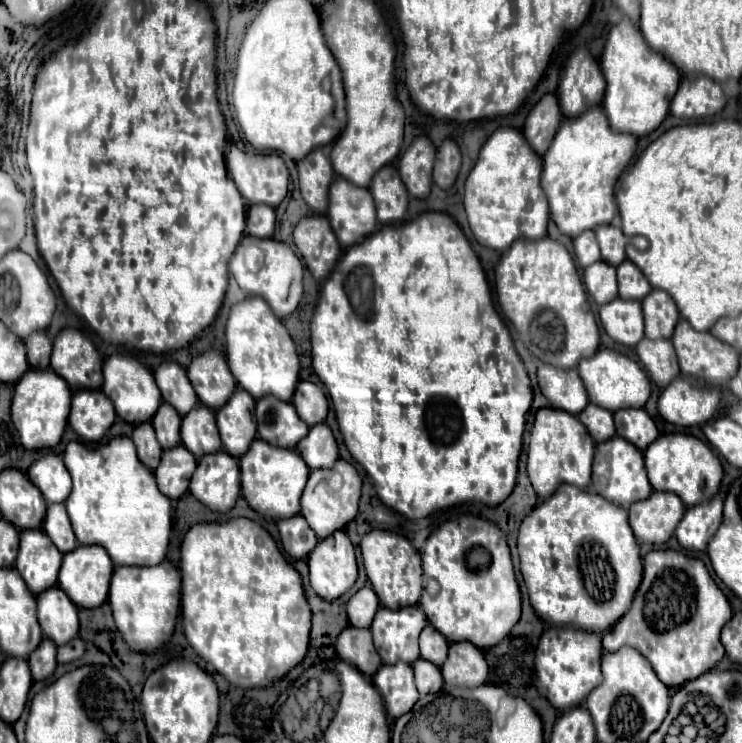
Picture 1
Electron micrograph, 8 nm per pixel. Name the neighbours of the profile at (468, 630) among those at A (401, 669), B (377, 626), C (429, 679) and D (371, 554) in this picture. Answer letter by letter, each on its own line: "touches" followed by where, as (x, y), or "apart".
A: apart
B: touches (423, 612)
C: apart
D: touches (422, 575)

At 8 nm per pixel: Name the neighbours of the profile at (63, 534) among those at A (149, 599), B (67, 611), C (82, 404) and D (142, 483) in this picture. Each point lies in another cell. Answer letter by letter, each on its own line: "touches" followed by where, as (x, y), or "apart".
A: apart
B: apart
C: apart
D: touches (71, 523)

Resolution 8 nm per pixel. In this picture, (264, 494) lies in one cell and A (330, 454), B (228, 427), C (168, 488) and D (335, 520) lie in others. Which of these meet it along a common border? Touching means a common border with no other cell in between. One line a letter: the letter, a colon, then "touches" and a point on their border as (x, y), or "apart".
A: touches (302, 459)
B: touches (249, 448)
C: apart
D: touches (302, 491)

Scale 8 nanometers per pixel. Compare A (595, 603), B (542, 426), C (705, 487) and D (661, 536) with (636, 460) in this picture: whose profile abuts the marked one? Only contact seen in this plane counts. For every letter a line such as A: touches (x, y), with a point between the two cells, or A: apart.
A: touches (608, 500)
B: touches (591, 465)
C: touches (646, 472)
D: touches (640, 500)

